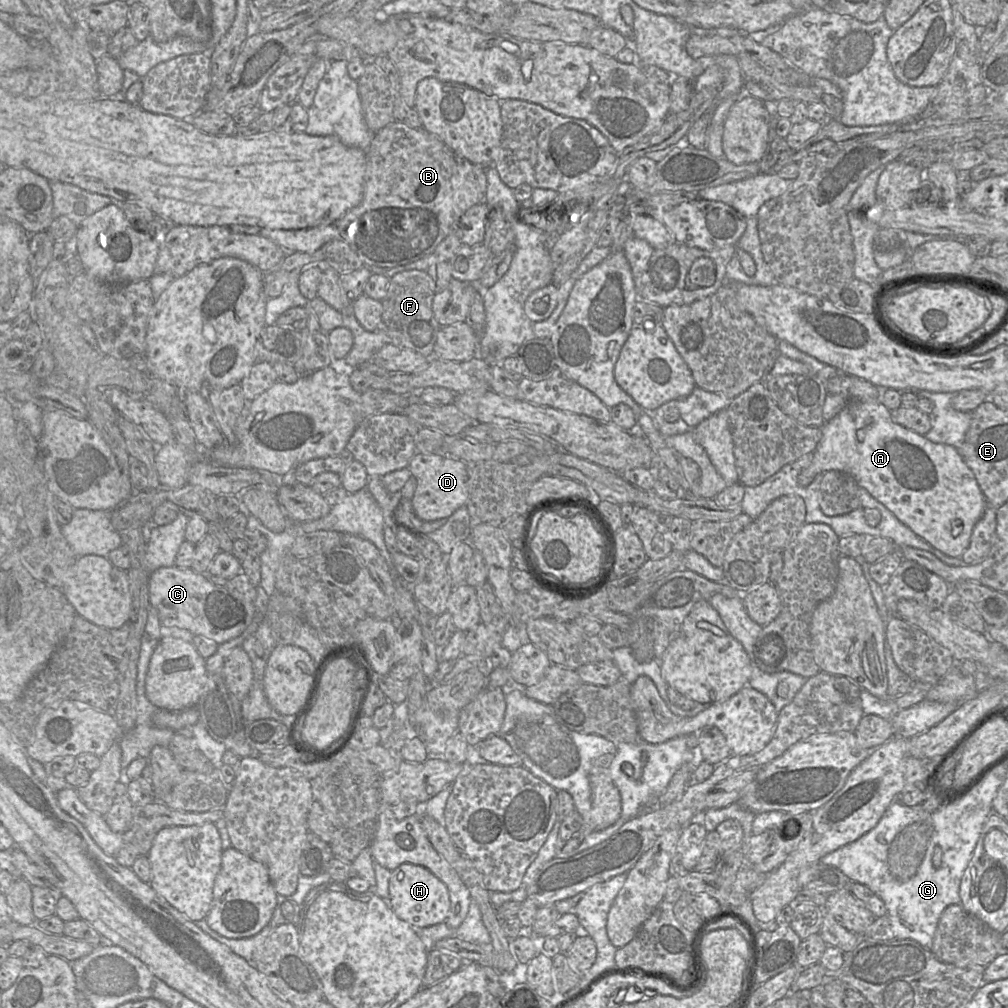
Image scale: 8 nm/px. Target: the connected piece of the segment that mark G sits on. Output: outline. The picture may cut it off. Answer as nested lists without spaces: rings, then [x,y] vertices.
[[[1006,762],[999,765],[992,772],[990,772],[984,778],[984,780],[976,787],[974,787],[967,795],[953,803],[941,805],[937,810],[933,812],[926,812],[921,807],[908,807],[896,800],[889,806],[889,808],[882,816],[881,820],[871,831],[863,835],[858,840],[825,855],[824,857],[822,857],[820,862],[839,869],[853,882],[858,882],[862,885],[867,886],[883,900],[887,908],[887,916],[890,920],[895,939],[912,939],[918,942],[924,948],[931,949],[941,914],[949,905],[960,903],[959,889],[961,879],[963,877],[965,869],[967,868],[971,860],[973,851],[976,848],[986,820],[992,813],[993,799],[996,795],[999,785],[1002,783],[1002,778],[1004,776],[1005,770]]]

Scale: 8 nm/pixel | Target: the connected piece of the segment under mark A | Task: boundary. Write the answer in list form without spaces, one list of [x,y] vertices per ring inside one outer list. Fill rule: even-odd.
[[[848,402],[847,405],[831,420],[825,422],[821,427],[821,438],[812,453],[811,464],[804,468],[798,476],[800,486],[808,486],[821,472],[839,471],[852,476],[857,484],[866,489],[871,496],[890,510],[903,524],[909,527],[916,535],[925,540],[935,549],[950,557],[961,557],[970,544],[974,525],[981,518],[987,501],[977,483],[974,473],[967,466],[958,449],[950,445],[937,444],[928,440],[924,435],[915,433],[897,423],[892,419],[892,414],[881,402]]]

